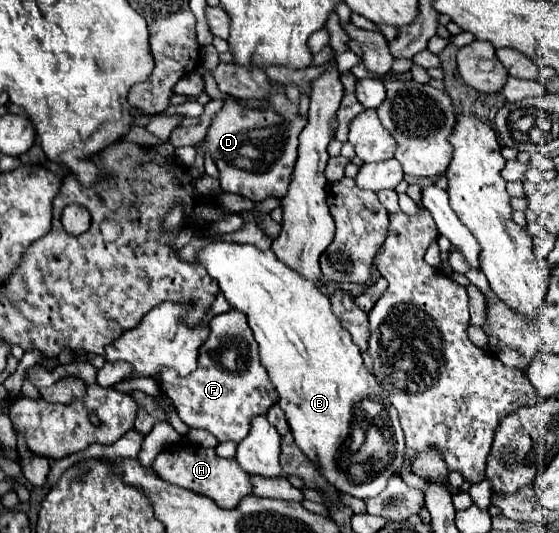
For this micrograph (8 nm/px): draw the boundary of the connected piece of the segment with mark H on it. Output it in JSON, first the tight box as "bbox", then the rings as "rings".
{"bbox":[154,449,252,509],"rings":[[[176,449],[176,451],[162,451],[154,459],[154,471],[160,479],[178,485],[182,489],[190,489],[198,495],[210,497],[222,509],[234,509],[244,497],[252,495],[250,475],[240,469],[236,459],[222,459],[216,455],[214,449]]]}

